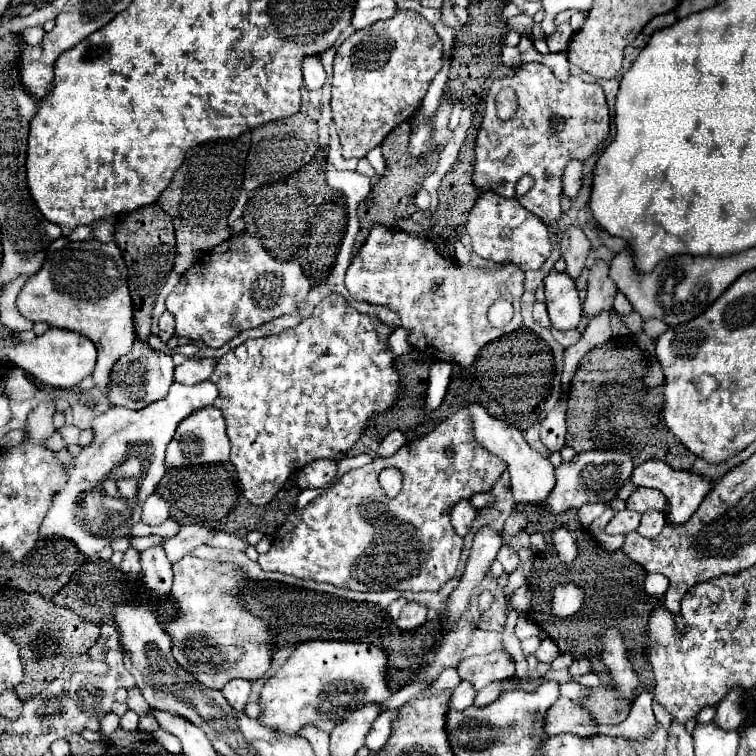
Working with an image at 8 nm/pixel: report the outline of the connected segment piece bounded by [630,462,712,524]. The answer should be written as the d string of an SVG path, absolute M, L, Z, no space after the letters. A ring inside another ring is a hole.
M646 462L638 468L634 468L630 482L636 486L650 486L660 490L670 504L670 516L668 522L670 524L682 524L684 520L688 520L688 516L694 514L694 510L700 506L700 502L704 500L704 496L710 492L712 488L712 480L702 476L702 474L694 474L690 470L674 470L672 466L668 466L666 462Z

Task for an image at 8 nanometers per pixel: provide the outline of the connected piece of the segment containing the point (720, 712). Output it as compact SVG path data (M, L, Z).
M734 688L716 708L716 718L714 724L720 730L738 730L742 720L744 720L744 712L742 712L742 690Z

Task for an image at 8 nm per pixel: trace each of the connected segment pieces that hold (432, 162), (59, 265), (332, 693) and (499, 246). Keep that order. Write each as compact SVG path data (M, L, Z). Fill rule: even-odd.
M404 122L400 126L396 126L382 142L382 154L386 158L386 172L384 176L380 176L380 180L372 186L370 196L358 204L358 218L362 222L362 228L358 232L358 238L354 242L354 252L358 252L366 240L366 236L370 234L374 224L384 224L384 226L394 226L398 224L400 218L408 218L416 212L414 208L414 196L422 186L422 180L436 168L436 154L426 156L424 160L418 158L410 158L408 154L408 136L410 136L410 122Z
M70 242L62 250L52 252L42 270L22 286L16 306L22 316L32 322L48 322L54 328L74 330L90 338L98 348L98 362L92 378L104 394L108 392L114 362L124 356L136 340L128 268L116 242Z
M310 640L292 652L290 660L278 670L276 676L268 678L262 692L260 692L260 724L266 724L276 734L300 734L300 728L304 724L316 724L316 728L322 728L326 720L332 724L338 724L342 720L342 708L348 706L360 706L368 702L384 702L388 698L388 686L386 686L386 654L380 648L374 648L370 644L360 642L330 642L330 640Z
M482 192L470 210L466 230L472 238L472 250L496 264L512 262L522 270L536 270L548 258L552 246L548 240L548 230L540 218L528 212L516 198L504 198L496 192Z

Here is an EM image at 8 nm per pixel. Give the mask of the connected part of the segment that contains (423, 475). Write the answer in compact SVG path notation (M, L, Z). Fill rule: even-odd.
M460 408L454 416L446 418L442 424L438 424L430 434L410 442L410 444L404 444L394 456L390 458L374 458L368 466L364 468L356 468L356 470L350 470L346 472L344 476L340 476L330 488L326 488L320 496L316 496L306 508L300 508L300 510L294 510L288 520L280 526L278 534L274 536L274 542L272 542L272 548L262 554L258 558L258 564L262 570L272 570L272 572L284 572L284 574L294 574L298 578L308 578L308 580L316 580L316 582L328 582L328 584L336 584L338 588L350 588L350 590L362 590L362 592L372 592L372 590L384 590L384 588L394 588L394 590L412 590L412 592L420 592L420 590L438 590L446 580L450 580L456 572L456 564L458 564L458 558L460 558L460 552L462 552L462 546L464 546L464 540L462 536L458 536L450 524L450 508L452 504L456 504L458 500L468 500L470 496L478 494L478 492L488 492L494 482L498 480L498 476L504 472L504 462L496 456L492 456L490 452L486 452L482 446L478 446L474 440L472 440L472 432L470 432L470 416L468 416L468 410L466 408ZM450 446L456 450L456 458L454 460L448 460L444 456L444 448ZM390 466L396 466L400 472L402 472L402 478L404 478L404 484L402 484L402 490L396 498L388 498L386 492L382 490L380 482L378 482L378 474L380 470L384 468L390 468Z

